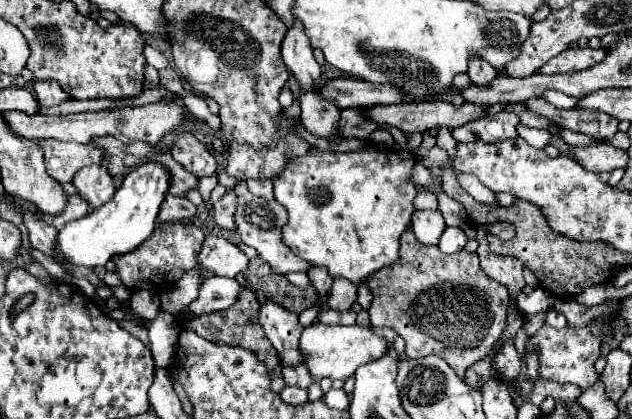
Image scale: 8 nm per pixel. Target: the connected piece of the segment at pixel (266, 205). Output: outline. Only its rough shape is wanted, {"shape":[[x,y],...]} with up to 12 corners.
{"shape":[[248,192],[238,196],[236,226],[278,274],[308,272],[282,240],[286,208]]}

